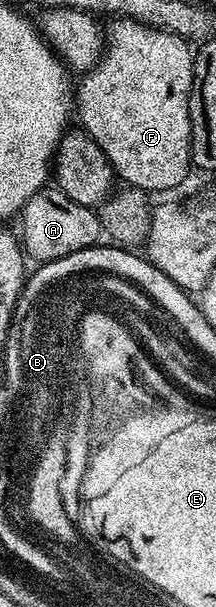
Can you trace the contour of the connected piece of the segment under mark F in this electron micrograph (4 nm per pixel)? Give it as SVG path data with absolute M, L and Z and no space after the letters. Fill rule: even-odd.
M126 18L116 19L107 30L107 49L97 65L84 75L75 90L79 105L75 118L113 165L113 173L122 183L146 192L173 190L191 171L191 112L189 101L193 91L194 47L186 39L166 30L144 26Z

